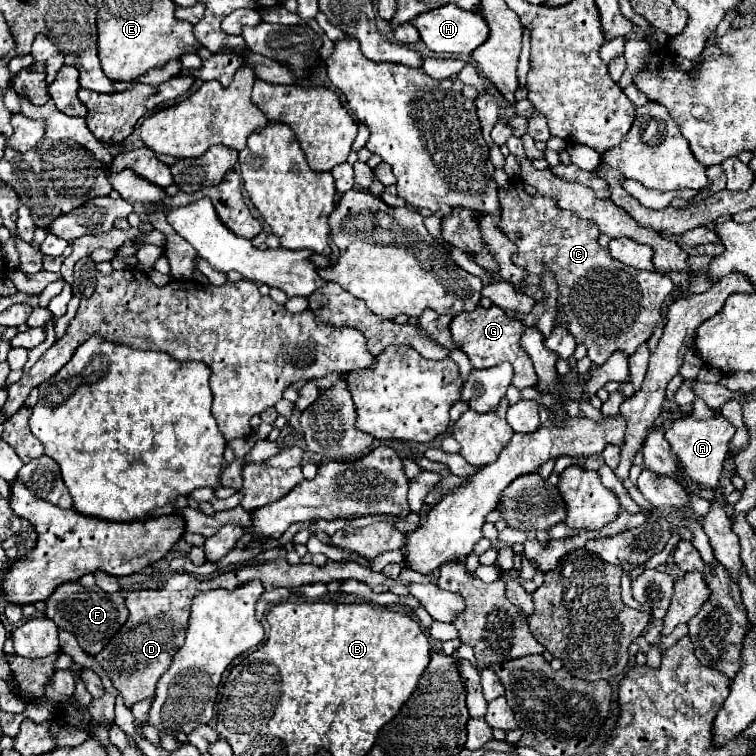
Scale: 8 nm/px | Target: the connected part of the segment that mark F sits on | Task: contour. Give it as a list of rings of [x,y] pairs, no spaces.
[[[64,582],[54,590],[54,594],[46,600],[46,610],[48,618],[54,620],[54,624],[60,630],[68,630],[76,636],[80,648],[86,654],[96,656],[102,652],[102,648],[108,644],[108,640],[120,630],[120,626],[126,622],[126,604],[122,594],[108,594],[102,592],[102,588],[82,588],[78,582]]]

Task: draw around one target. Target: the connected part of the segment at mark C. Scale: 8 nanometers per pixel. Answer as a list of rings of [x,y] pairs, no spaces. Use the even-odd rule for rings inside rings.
[[[510,178],[508,188],[500,188],[500,208],[502,214],[498,228],[518,246],[518,252],[514,254],[514,264],[526,270],[526,286],[520,290],[536,300],[538,292],[542,292],[542,274],[550,270],[558,284],[556,324],[564,326],[578,344],[586,346],[588,356],[594,364],[604,364],[616,350],[622,350],[626,356],[632,356],[636,348],[652,336],[654,326],[660,318],[660,304],[674,290],[674,284],[668,274],[642,272],[622,264],[620,260],[614,260],[608,248],[598,244],[600,230],[592,220],[582,220],[574,212],[562,210],[554,198],[540,194],[530,196],[528,192],[524,192],[524,184],[520,182],[520,178]]]

